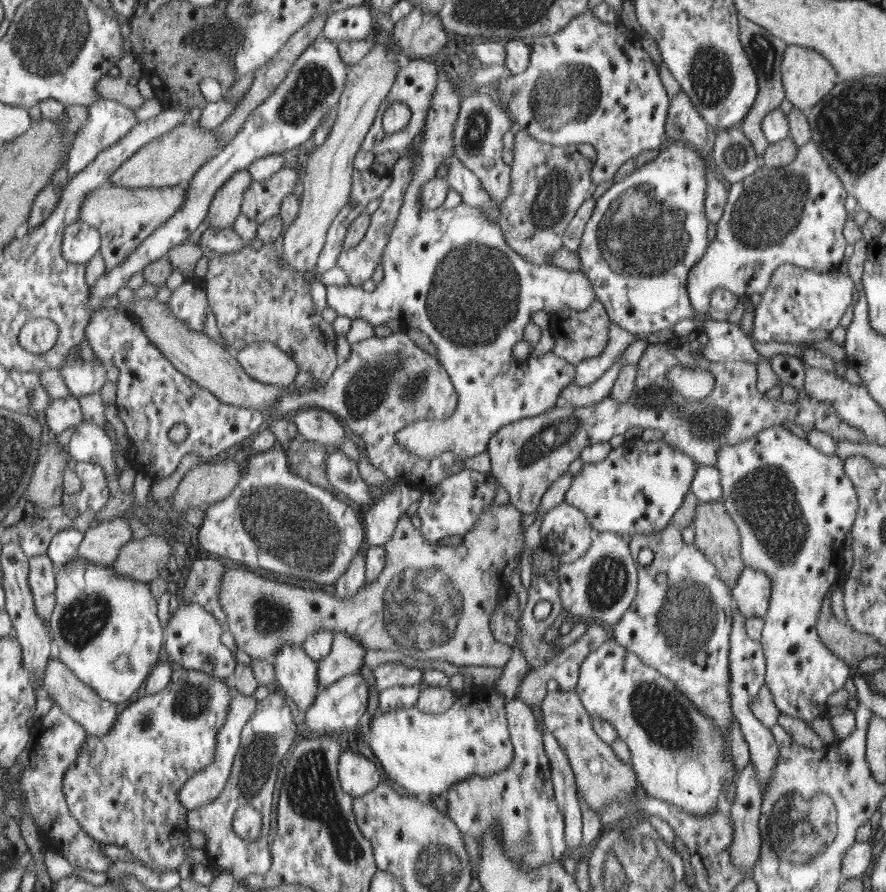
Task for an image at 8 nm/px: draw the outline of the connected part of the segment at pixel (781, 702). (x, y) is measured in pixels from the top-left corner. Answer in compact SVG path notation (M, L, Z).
M783 426L766 428L760 431L758 435L751 439L744 440L738 444L724 444L718 452L718 462L715 464L720 471L720 485L722 485L722 501L726 506L727 512L739 527L739 533L742 537L742 555L746 566L753 569L764 571L768 577L771 577L774 585L774 593L771 595L770 610L763 616L764 626L759 642L763 648L767 665L766 684L773 694L774 705L779 710L779 715L789 716L800 719L804 723L812 723L819 717L828 716L832 710L827 705L826 700L832 692L844 687L844 683L849 677L852 677L853 670L844 661L840 660L833 652L822 644L818 634L816 634L816 624L820 614L821 606L828 591L841 580L843 574L845 538L848 532L851 532L854 524L857 510L857 494L852 481L844 472L844 461L837 455L824 455L817 452L816 448L811 447L807 440L793 434Z

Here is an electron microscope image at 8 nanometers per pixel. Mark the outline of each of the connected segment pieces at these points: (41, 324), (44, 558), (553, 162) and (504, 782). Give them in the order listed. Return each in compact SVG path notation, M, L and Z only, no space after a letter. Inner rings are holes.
M48 318L30 319L19 332L19 343L24 351L32 354L48 352L58 337L58 327Z
M47 554L30 558L29 585L35 596L36 609L51 632L50 618L55 606L56 568Z
M517 129L513 148L511 194L499 204L498 224L503 229L507 244L525 260L540 266L551 264L555 252L563 247L564 235L579 212L580 204L590 199L596 190L597 183L592 177L596 157L594 148L588 143L561 147L536 140L524 129Z
M517 699L506 701L506 720L510 722L511 741L514 748L514 760L503 772L483 778L472 776L471 779L454 784L446 794L448 800L448 815L458 825L463 840L470 846L472 858L476 860L476 844L483 838L486 830L500 832L499 842L503 845L503 854L507 860L520 863L526 861L528 869L538 868L542 864L552 863L565 858L568 853L565 842L564 816L558 808L557 800L553 798L551 788L551 766L545 752L543 736L539 732L532 709Z

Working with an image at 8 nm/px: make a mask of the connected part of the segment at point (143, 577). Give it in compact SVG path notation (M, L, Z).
M150 534L128 542L110 565L124 578L149 583L171 568L171 556L172 546L164 536Z

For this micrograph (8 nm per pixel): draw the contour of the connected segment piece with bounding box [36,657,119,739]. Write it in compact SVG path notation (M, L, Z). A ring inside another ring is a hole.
M52 657L48 660L44 678L38 680L36 685L38 685L38 690L45 688L53 702L56 701L57 706L60 706L64 713L67 713L73 720L78 721L87 730L88 735L102 739L112 731L112 727L114 727L119 716L117 705L100 698L92 690L92 687L84 684L80 678L76 678L58 657Z

